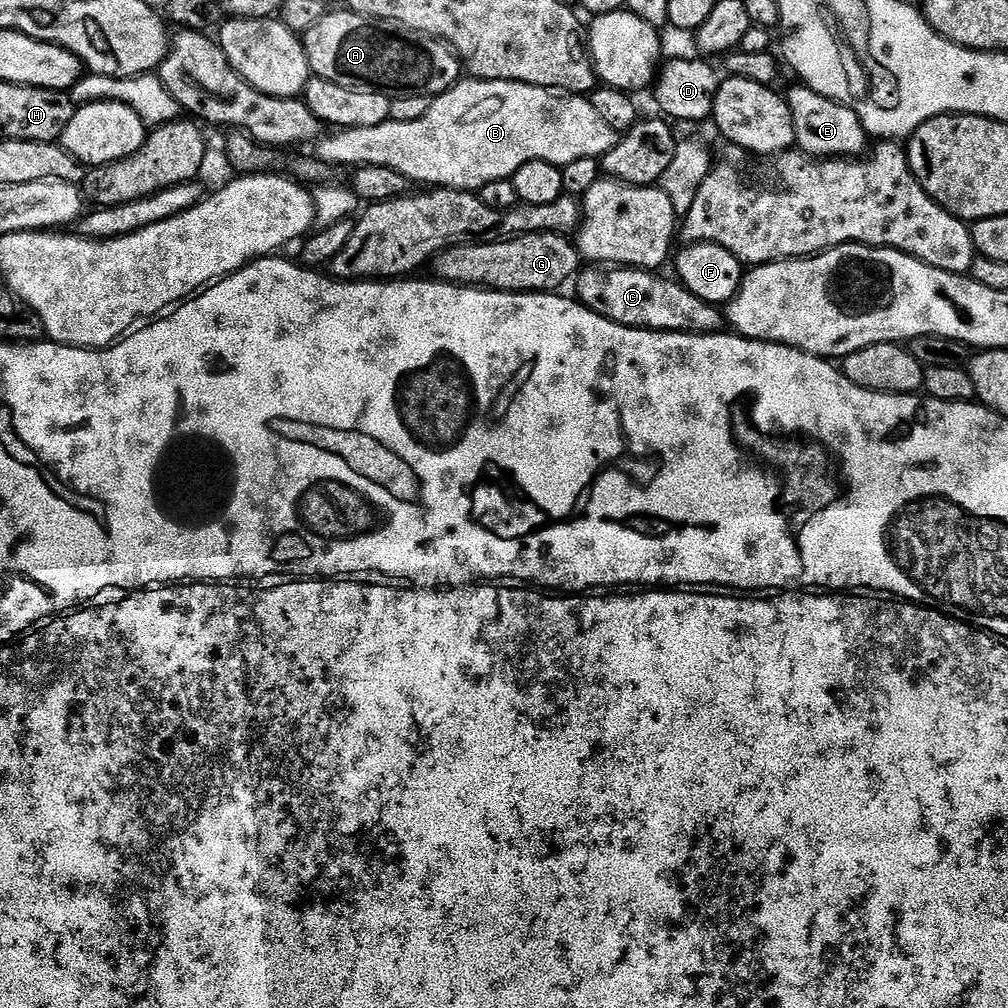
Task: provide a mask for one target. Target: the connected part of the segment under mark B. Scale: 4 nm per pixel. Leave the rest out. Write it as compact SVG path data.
M471 78L461 79L453 88L448 89L441 96L435 97L429 103L426 114L420 120L415 120L414 122L398 122L389 118L385 124L379 124L378 126L357 128L353 132L336 130L331 134L333 136L325 135L315 145L315 148L317 148L314 148L315 155L323 160L325 164L339 166L339 164L352 163L352 166L362 164L386 166L390 170L398 170L398 174L402 174L410 182L416 183L417 180L420 186L439 186L442 188L459 188L461 190L479 190L482 186L486 186L486 182L509 179L522 166L526 166L526 162L541 160L542 162L565 166L578 162L579 159L597 159L604 156L606 150L613 148L618 139L618 134L614 130L610 130L610 126L606 126L606 122L602 122L601 116L595 112L591 99L585 98L583 95L553 94L549 89L530 86L529 84L520 84L517 80L473 80Z

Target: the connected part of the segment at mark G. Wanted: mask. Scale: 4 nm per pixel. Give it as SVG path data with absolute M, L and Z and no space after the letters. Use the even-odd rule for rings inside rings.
M527 232L510 240L489 244L455 244L430 262L431 275L446 284L486 288L494 292L555 293L581 271L580 251L567 235L558 232Z

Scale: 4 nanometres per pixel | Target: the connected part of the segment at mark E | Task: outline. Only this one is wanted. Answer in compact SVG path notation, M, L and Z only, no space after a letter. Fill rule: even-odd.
M795 87L786 92L786 99L794 118L795 147L809 158L859 157L865 151L866 133L854 110L839 104L837 100L819 96L809 88Z

